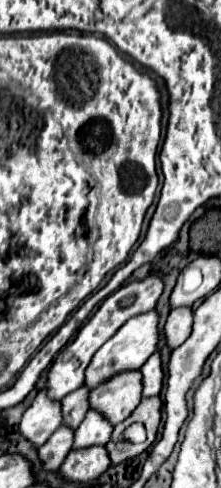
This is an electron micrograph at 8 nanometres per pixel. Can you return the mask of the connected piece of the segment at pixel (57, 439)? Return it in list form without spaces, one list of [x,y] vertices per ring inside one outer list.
[[[59,426],[55,434],[51,434],[51,438],[39,448],[39,460],[45,472],[57,472],[61,468],[65,456],[71,450],[71,440],[73,440],[73,432],[69,428]]]

